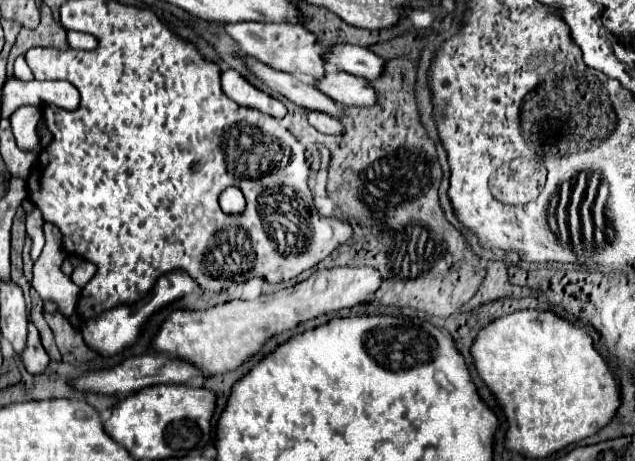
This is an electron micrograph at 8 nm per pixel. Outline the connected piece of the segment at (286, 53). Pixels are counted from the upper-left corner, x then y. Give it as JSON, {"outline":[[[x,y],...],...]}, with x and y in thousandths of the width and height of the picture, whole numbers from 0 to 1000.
{"outline":[[[378,46],[372,54],[353,54],[356,72],[375,93],[375,102],[406,132],[450,158],[479,158],[494,171],[504,171],[510,163],[510,128],[501,111],[498,80],[479,63],[469,50],[403,50],[403,46]]]}

